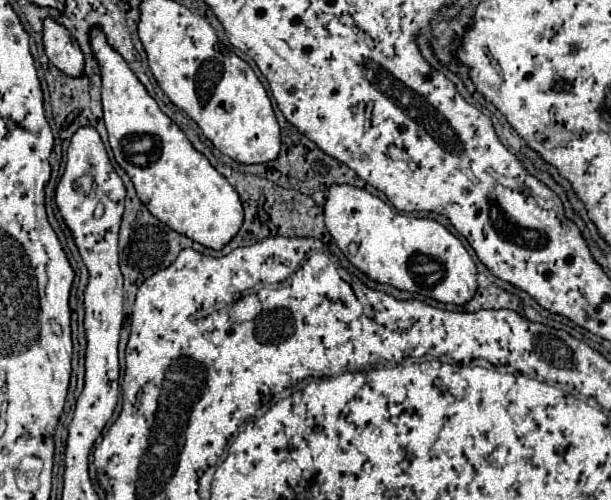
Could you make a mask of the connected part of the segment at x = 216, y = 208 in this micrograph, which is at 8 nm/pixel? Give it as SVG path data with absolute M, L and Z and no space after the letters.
M93 30L91 46L103 76L101 98L109 144L117 164L133 180L139 200L171 230L211 250L221 250L237 236L243 224L239 194L209 160L191 146L181 128L159 110L157 102L147 94L121 54L105 42L99 30Z

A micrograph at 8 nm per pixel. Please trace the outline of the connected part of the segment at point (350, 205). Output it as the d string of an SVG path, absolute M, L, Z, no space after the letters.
M343 184L329 188L325 226L347 260L379 284L455 306L463 306L475 296L475 262L461 240L435 220L399 214L367 190Z

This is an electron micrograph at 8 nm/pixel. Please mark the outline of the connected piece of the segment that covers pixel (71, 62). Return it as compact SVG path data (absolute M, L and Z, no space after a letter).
M47 18L43 26L45 26L43 46L45 54L49 56L49 62L71 78L83 76L83 66L85 66L83 52L77 46L77 42L71 38L69 30L51 18Z

